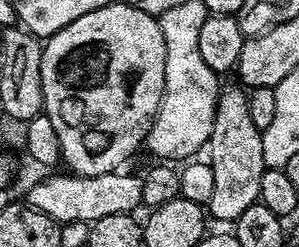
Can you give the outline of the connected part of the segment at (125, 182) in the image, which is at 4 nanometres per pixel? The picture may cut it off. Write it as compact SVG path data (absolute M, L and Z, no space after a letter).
M61 171L57 177L48 177L45 181L40 181L37 185L30 186L27 204L31 208L42 211L50 219L54 219L64 227L76 225L79 221L91 223L98 219L103 219L106 215L135 214L137 212L136 208L141 208L142 205L140 199L140 177L137 174L124 172L128 171L117 171L106 175L94 175L93 177L77 177L66 171Z

